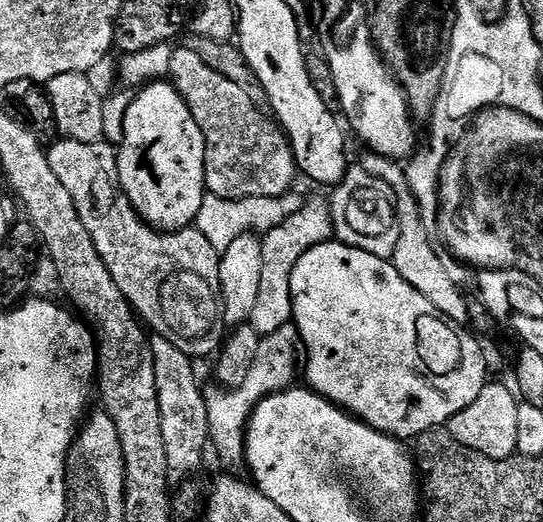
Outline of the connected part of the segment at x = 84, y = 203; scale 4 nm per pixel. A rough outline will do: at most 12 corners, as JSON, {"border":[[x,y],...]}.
{"border":[[46,152],[94,250],[155,335],[199,358],[226,339],[221,253],[132,209],[118,152]]}

